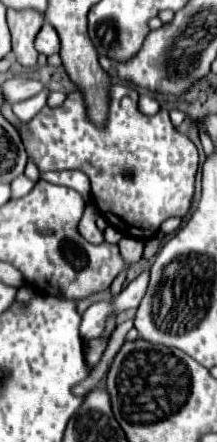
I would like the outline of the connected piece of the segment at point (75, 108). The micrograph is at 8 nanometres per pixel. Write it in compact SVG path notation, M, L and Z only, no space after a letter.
M112 85L108 100L108 124L106 128L96 128L88 116L86 106L79 91L66 96L66 102L60 108L48 108L44 106L30 122L22 122L18 126L18 132L22 136L22 142L28 158L38 166L40 172L50 170L82 170L88 174L92 182L92 198L100 214L116 226L124 236L150 240L160 230L160 224L170 216L186 216L192 198L194 198L194 182L196 182L196 170L198 170L198 150L190 142L188 136L180 134L172 122L166 110L160 110L156 116L144 116L138 110L138 92L130 86Z

